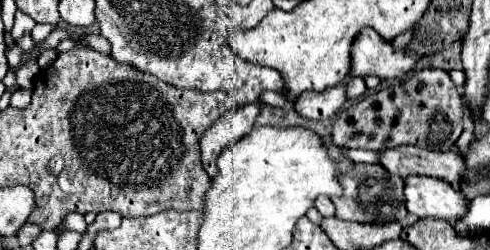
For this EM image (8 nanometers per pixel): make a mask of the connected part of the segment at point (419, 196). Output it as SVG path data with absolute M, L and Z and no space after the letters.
M407 176L405 178L405 206L419 220L441 218L455 224L467 212L469 204L445 180L429 176Z

